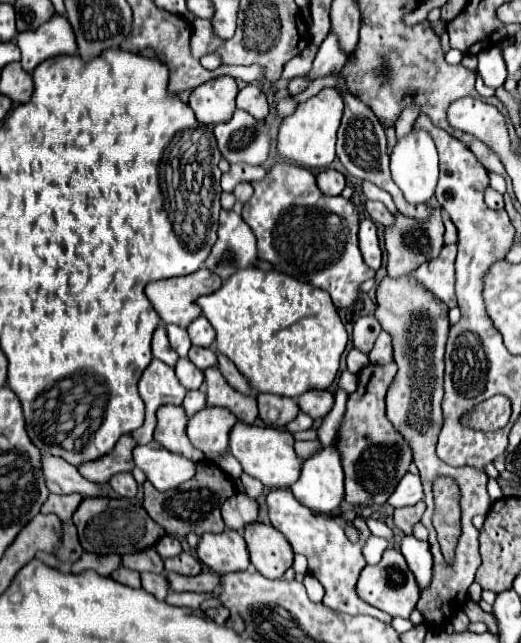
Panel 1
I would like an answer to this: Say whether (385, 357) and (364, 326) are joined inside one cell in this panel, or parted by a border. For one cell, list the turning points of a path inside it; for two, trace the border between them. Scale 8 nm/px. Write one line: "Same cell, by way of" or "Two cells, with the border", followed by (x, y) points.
Two cells, with the border (368, 354), (374, 347), (375, 341), (377, 340), (377, 337), (381, 334), (382, 330)

